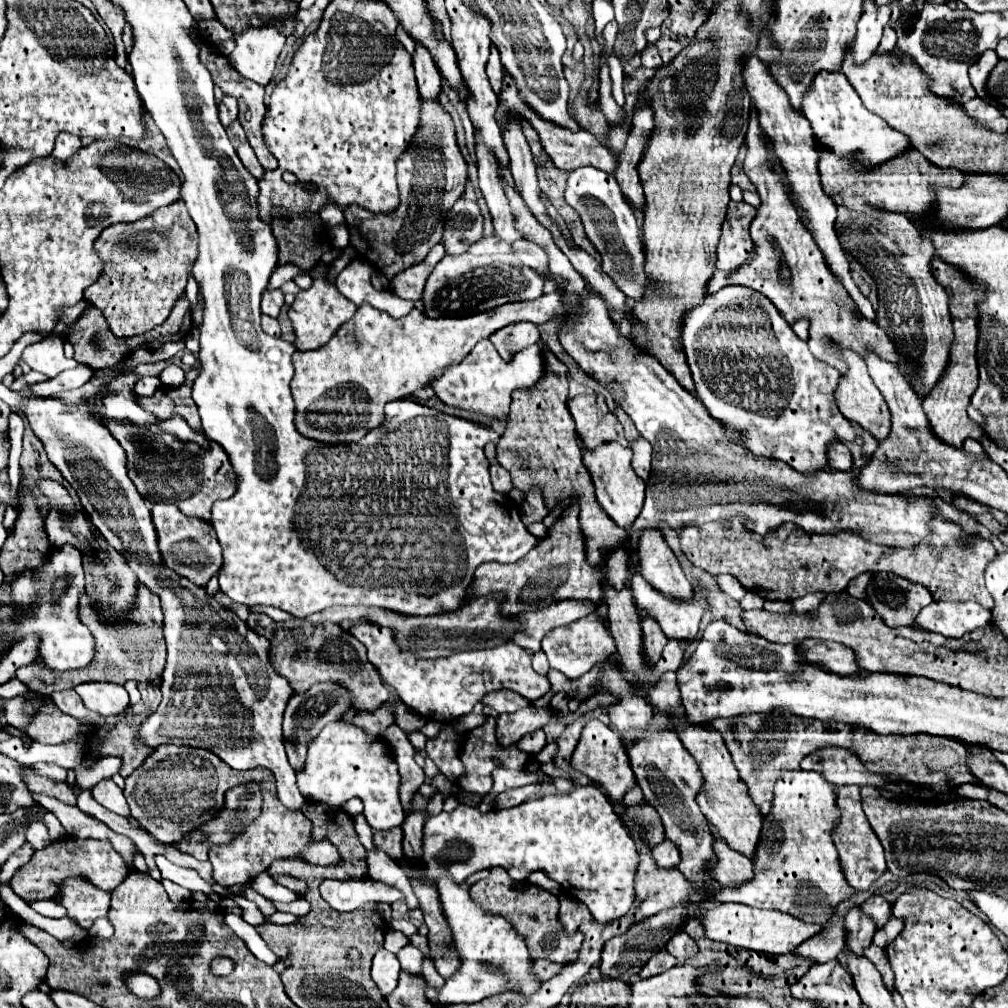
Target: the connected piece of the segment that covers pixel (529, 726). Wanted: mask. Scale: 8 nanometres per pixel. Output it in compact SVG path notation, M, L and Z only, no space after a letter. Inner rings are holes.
M525 707L515 713L501 713L497 727L497 743L499 747L509 747L517 743L523 735L543 729L551 719L551 709L533 709Z

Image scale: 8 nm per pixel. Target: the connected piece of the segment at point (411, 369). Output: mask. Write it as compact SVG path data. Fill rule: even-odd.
M563 289L541 295L535 301L515 301L493 307L485 313L439 319L429 319L417 309L401 319L393 319L387 313L373 309L369 303L363 303L357 307L357 313L339 327L329 343L293 355L295 377L291 379L291 393L297 403L297 429L301 435L317 441L359 441L385 419L385 403L407 397L421 389L423 383L435 379L435 375L441 375L447 367L461 363L481 339L487 339L501 327L521 321L531 321L535 325L543 325L551 319L565 321L579 315L581 309L581 297L569 295ZM345 397L349 397L349 401L357 399L353 415L319 411L321 401L343 401Z

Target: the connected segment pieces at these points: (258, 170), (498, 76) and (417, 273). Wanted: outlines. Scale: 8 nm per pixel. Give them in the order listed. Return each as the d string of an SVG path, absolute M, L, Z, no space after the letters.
M249 143L239 145L239 147L237 147L237 155L239 155L241 163L245 165L245 169L247 169L253 177L259 177L259 175L263 175L263 173L265 173L265 171L263 171L263 167L259 165L257 157L253 155L253 151L251 151L251 145L249 145Z
M492 44L490 48L486 73L489 77L493 90L497 95L499 95L503 79L503 66L501 64L499 51L494 44Z
M437 243L429 255L425 257L423 263L399 273L393 281L391 281L391 291L395 295L399 295L401 299L409 299L409 301L419 301L423 297L423 289L425 289L425 281L431 275L433 267L443 259L445 255L445 247L443 243Z

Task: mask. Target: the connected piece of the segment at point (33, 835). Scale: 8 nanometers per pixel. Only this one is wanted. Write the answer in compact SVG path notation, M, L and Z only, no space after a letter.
M31 823L25 829L25 839L31 841L35 845L35 849L43 849L43 847L47 847L47 843L51 843L47 827L43 823Z

